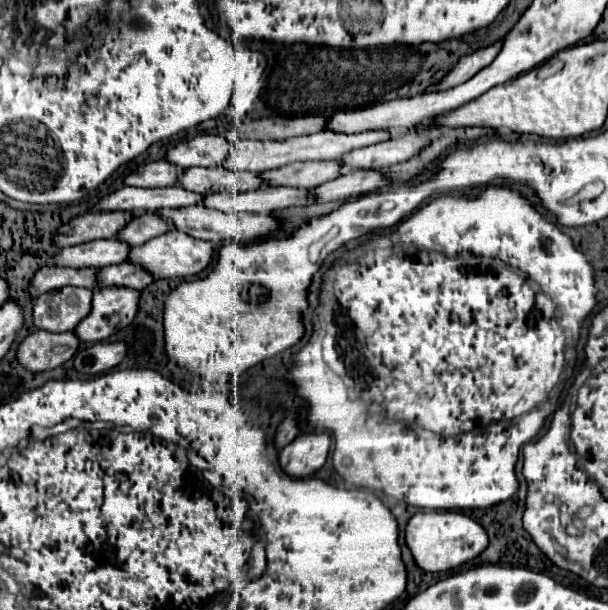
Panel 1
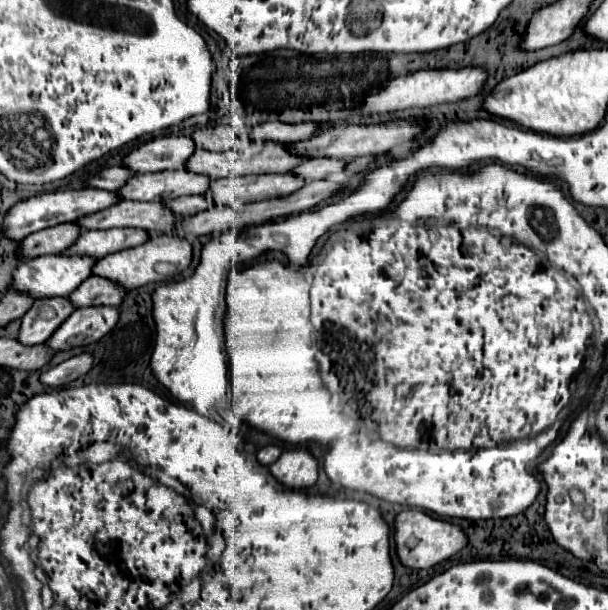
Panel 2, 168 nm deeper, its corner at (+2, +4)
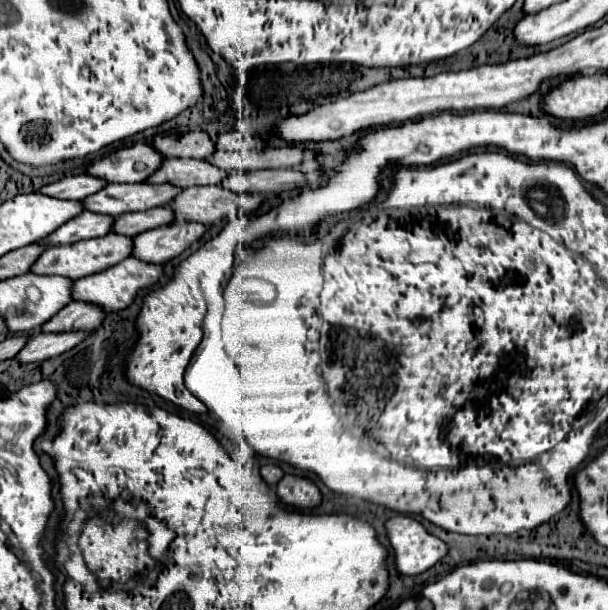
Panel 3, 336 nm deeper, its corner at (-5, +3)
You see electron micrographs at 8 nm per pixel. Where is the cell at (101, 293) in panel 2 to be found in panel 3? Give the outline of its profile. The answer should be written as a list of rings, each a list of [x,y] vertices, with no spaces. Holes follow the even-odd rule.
[[[73,300],[63,310],[59,310],[45,326],[41,326],[41,332],[69,332],[69,330],[95,330],[105,320],[107,312],[101,310],[101,306],[91,302]]]

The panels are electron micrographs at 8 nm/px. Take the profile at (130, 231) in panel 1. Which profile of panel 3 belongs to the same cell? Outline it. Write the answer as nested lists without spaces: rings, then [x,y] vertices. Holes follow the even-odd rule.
[[[109,232],[107,236],[101,238],[91,238],[91,240],[79,240],[75,244],[59,244],[47,248],[47,254],[41,254],[41,258],[33,264],[33,272],[37,274],[61,274],[73,280],[79,280],[83,276],[101,272],[109,266],[115,266],[117,262],[125,260],[133,252],[133,238]]]

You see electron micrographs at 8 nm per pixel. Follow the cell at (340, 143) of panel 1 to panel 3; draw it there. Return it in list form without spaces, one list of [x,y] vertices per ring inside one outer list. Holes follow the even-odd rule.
[[[165,158],[157,174],[153,174],[147,182],[153,184],[175,184],[181,188],[189,186],[205,186],[205,184],[221,184],[225,178],[229,178],[231,172],[221,170],[207,160],[197,158]]]

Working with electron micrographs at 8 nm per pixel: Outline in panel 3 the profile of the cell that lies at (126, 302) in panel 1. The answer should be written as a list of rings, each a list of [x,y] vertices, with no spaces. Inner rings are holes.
[[[39,332],[31,338],[29,346],[25,346],[25,350],[21,350],[21,354],[17,354],[19,362],[41,362],[41,360],[49,360],[53,356],[59,356],[63,352],[73,350],[77,344],[81,344],[87,336],[91,336],[93,332],[59,332],[59,334],[45,334]]]

